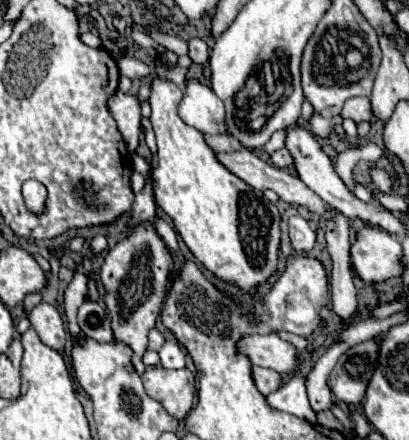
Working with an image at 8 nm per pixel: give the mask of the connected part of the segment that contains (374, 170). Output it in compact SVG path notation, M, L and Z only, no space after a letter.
M370 167L370 179L374 183L374 187L382 193L390 193L392 191L392 175L386 169L378 169L378 167Z

